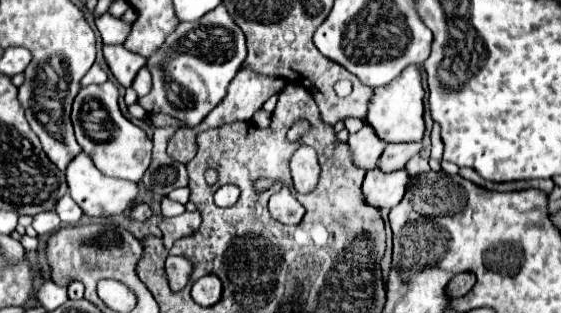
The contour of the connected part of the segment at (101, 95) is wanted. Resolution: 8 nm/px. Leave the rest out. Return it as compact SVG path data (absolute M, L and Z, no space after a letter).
M105 81L101 85L87 85L79 91L71 113L77 143L93 159L95 167L105 175L139 183L153 161L153 143L141 127L123 117L117 97L117 87L111 81Z

